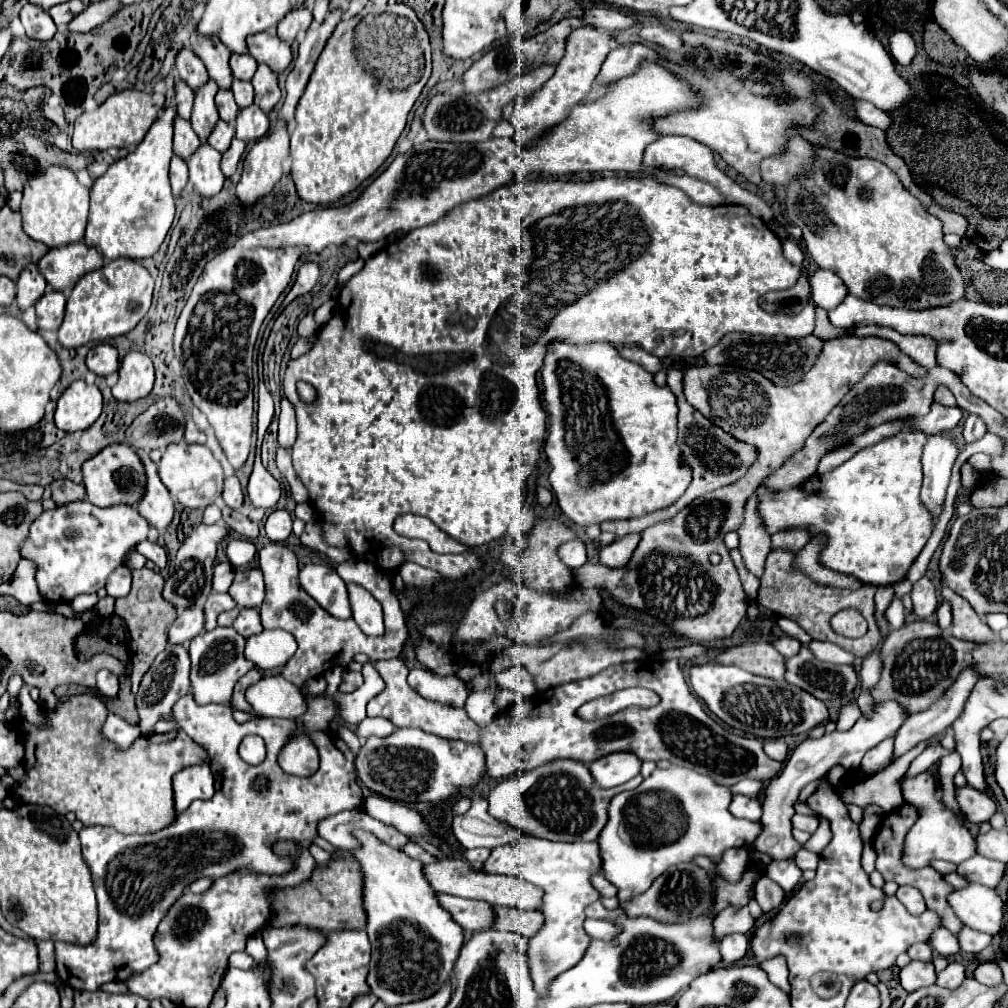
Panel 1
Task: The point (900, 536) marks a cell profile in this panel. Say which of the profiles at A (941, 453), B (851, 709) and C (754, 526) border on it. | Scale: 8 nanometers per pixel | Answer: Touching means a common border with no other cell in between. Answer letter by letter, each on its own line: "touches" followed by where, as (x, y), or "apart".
A: touches (922, 484)
B: apart
C: touches (762, 517)

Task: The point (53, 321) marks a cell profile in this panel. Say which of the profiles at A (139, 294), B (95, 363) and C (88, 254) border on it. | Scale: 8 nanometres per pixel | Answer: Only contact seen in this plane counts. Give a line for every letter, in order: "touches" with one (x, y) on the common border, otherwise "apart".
A: touches (64, 312)
B: apart
C: touches (61, 292)

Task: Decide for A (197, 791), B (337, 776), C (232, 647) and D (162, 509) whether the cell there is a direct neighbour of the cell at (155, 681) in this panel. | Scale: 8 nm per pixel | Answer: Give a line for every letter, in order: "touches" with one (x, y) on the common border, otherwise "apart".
A: apart
B: touches (175, 702)
C: touches (190, 668)
D: apart

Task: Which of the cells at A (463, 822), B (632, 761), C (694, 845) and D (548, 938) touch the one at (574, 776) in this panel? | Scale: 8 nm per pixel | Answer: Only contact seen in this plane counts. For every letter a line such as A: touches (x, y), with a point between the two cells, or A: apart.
A: touches (497, 819)
B: touches (607, 788)
C: touches (609, 805)
D: touches (556, 840)

